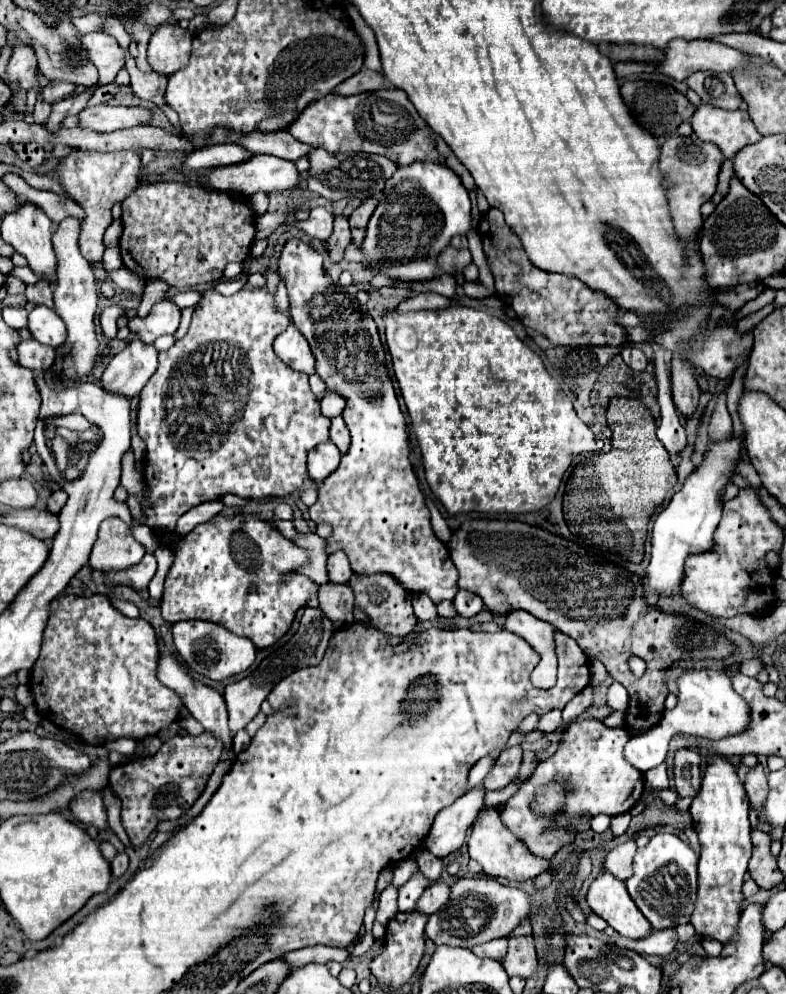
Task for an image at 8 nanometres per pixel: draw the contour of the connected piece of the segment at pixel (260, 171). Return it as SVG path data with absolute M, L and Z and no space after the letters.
M254 155L250 161L238 163L238 165L228 165L228 167L216 167L212 169L210 175L206 175L202 179L202 183L214 187L214 189L222 189L222 191L240 191L244 195L254 195L254 193L266 193L266 195L276 195L276 193L284 193L290 189L296 189L298 183L302 181L302 173L296 169L296 165L292 161L274 157L274 155Z

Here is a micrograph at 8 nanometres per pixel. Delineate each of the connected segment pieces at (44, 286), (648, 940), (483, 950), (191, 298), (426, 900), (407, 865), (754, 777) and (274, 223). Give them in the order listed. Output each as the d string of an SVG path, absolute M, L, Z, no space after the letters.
M44 279L26 289L26 299L28 299L28 303L34 303L34 305L54 307L54 303L52 303L52 287Z
M674 929L652 931L644 939L628 939L628 937L616 935L614 937L614 943L618 947L622 947L622 949L638 951L640 955L652 955L652 957L666 959L672 953L672 947L676 947L676 931Z
M502 937L502 939L494 939L494 941L488 941L488 943L476 945L476 947L472 947L472 951L478 957L490 957L490 959L502 961L504 955L506 955L506 951L508 951L508 943L510 943L510 939Z
M180 291L180 293L170 295L168 301L176 303L180 309L184 309L184 307L194 307L194 305L200 301L200 293L198 293L198 291Z
M436 881L432 883L420 897L420 901L416 903L416 911L432 915L436 913L446 901L450 899L450 885L446 885L444 881Z
M412 859L400 861L400 863L394 867L394 879L392 879L392 883L400 887L400 885L404 885L414 873L418 873L418 865L416 865Z
M760 763L748 771L746 781L744 781L744 787L746 787L746 793L748 793L750 803L756 807L756 811L760 811L760 807L764 805L766 793L768 793L766 773L764 773L764 769L762 769Z
M264 213L262 217L258 217L258 219L256 219L254 241L260 241L260 239L268 237L268 235L278 227L278 221L280 221L280 223L286 223L288 217L280 217L280 219L278 219L278 213Z

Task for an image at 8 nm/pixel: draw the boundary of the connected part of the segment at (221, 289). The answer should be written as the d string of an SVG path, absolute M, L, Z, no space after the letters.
M246 264L244 269L244 275L240 280L233 280L233 281L221 281L215 286L215 291L224 295L224 296L231 296L234 293L238 292L242 289L245 284L246 280L249 276L249 265Z

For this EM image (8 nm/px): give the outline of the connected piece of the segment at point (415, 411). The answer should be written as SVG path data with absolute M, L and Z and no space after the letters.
M452 305L452 307L440 309L440 311L412 311L412 313L404 313L404 315L388 313L386 315L386 343L388 343L388 351L392 355L394 375L396 375L396 381L400 385L400 393L404 397L404 403L406 403L406 409L408 409L408 415L412 421L412 429L414 429L414 435L418 439L418 447L422 451L426 481L428 481L432 493L440 499L440 503L444 505L444 509L450 515L470 513L470 511L478 511L478 513L530 513L530 511L538 511L554 499L554 495L560 487L562 475L570 467L574 455L578 455L582 451L600 451L602 449L602 441L592 433L592 429L586 423L582 423L578 419L578 415L572 407L572 401L562 393L560 385L546 371L542 359L516 337L516 333L512 331L510 325L506 325L498 317L488 315L486 311L478 311L478 309L462 307L462 305Z

